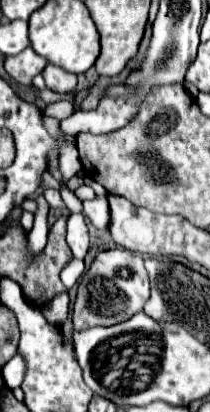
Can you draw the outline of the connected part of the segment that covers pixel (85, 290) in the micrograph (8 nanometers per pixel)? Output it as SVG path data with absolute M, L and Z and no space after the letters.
M105 250L99 252L97 258L93 260L91 268L83 274L79 290L77 290L77 300L73 306L73 324L75 330L87 330L93 326L113 326L119 322L129 320L137 312L143 310L143 304L149 300L149 276L143 266L143 258L139 254L133 254L129 250Z

